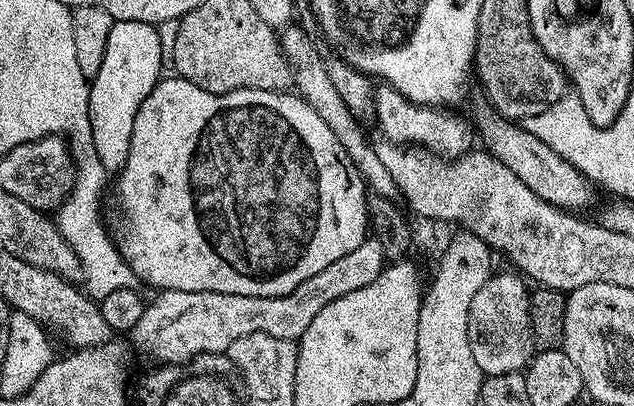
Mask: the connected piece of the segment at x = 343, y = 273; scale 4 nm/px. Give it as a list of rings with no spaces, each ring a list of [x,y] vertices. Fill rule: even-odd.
[[[371,235],[356,247],[349,251],[349,255],[329,263],[322,271],[317,271],[305,283],[301,283],[293,291],[289,291],[280,297],[258,297],[257,295],[225,295],[213,291],[169,291],[168,289],[156,292],[152,301],[146,302],[141,319],[137,319],[137,327],[129,331],[131,341],[143,353],[156,357],[156,362],[169,365],[181,365],[185,361],[191,361],[202,353],[226,354],[227,349],[237,343],[245,335],[254,333],[268,333],[273,339],[285,339],[286,341],[298,342],[301,335],[305,335],[305,327],[313,323],[315,316],[323,310],[333,299],[341,299],[341,295],[349,295],[352,291],[358,291],[368,283],[373,283],[377,275],[385,267],[385,258],[381,251],[381,243]]]

